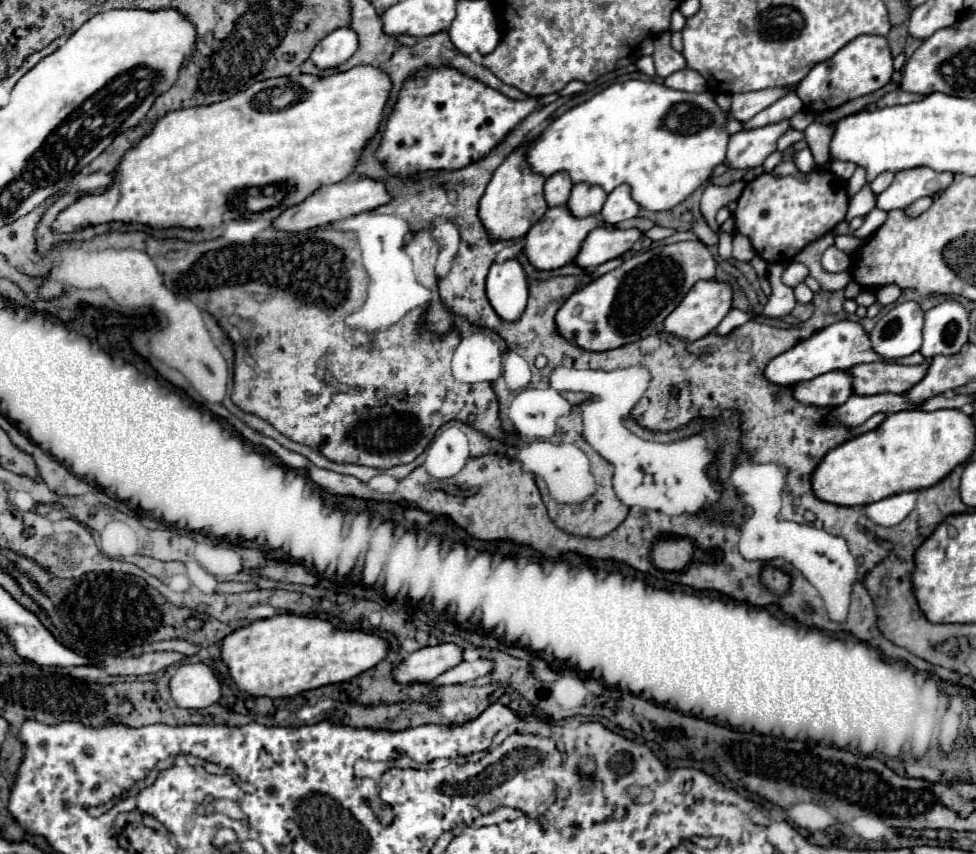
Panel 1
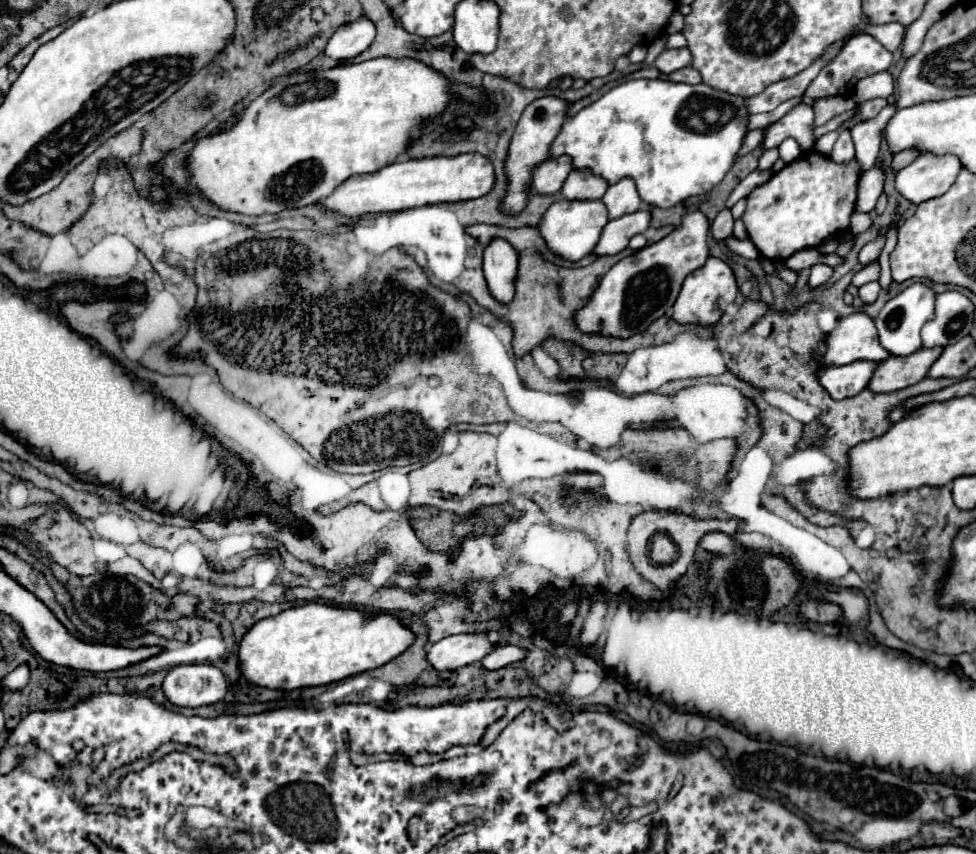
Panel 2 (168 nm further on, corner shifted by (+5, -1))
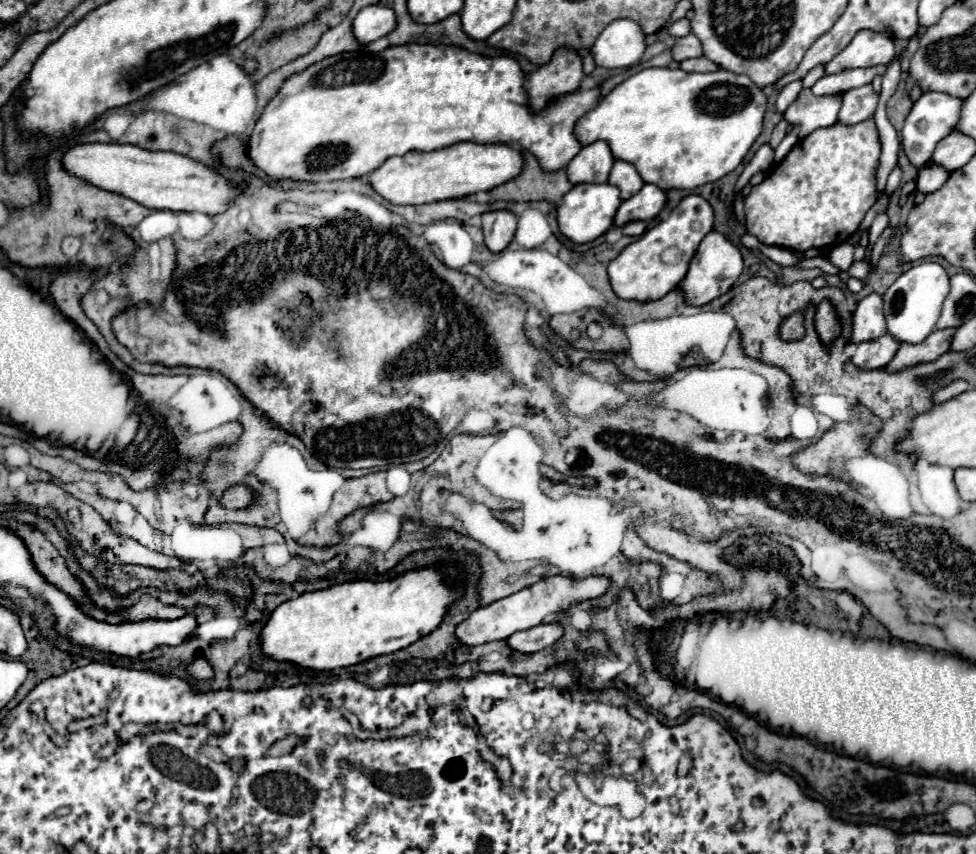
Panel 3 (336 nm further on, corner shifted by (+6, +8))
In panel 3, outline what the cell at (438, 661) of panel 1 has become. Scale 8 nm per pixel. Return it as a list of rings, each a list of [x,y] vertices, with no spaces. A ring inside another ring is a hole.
[[[556,575],[556,577],[548,577],[528,589],[522,589],[510,597],[504,597],[500,601],[494,601],[488,607],[478,607],[466,621],[456,625],[456,639],[462,645],[482,645],[488,641],[506,641],[512,633],[516,631],[524,631],[530,627],[540,625],[548,615],[566,609],[568,605],[582,601],[582,599],[590,599],[590,597],[600,597],[604,591],[608,589],[608,579],[606,577],[586,577],[584,581],[576,581],[572,577],[564,577],[564,575]]]

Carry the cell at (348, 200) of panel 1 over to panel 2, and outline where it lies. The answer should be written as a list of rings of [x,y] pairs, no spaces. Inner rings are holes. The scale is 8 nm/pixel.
[[[459,154],[451,158],[411,158],[385,166],[373,174],[351,176],[329,198],[323,200],[323,206],[349,218],[357,218],[367,212],[397,212],[407,208],[421,208],[427,204],[475,200],[489,194],[493,184],[495,170],[491,160],[483,154]]]

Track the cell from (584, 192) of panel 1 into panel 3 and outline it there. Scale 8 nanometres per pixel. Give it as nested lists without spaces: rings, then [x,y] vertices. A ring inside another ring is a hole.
[[[604,141],[582,147],[582,151],[568,163],[566,173],[572,185],[578,183],[606,183],[614,165],[610,147]]]

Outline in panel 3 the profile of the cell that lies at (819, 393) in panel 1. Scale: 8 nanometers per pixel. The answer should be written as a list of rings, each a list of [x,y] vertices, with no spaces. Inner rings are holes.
[[[882,335],[878,339],[858,343],[856,353],[852,357],[852,363],[858,369],[862,369],[862,371],[882,369],[894,357],[894,353],[898,351],[898,347],[900,347],[900,341],[896,341],[890,335]]]

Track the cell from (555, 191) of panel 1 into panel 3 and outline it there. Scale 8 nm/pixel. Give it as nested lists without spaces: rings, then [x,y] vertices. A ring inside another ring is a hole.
[[[394,45],[388,47],[380,53],[362,53],[362,51],[352,51],[352,53],[342,53],[342,55],[334,55],[334,57],[326,57],[310,67],[306,67],[304,71],[298,71],[294,75],[290,75],[280,91],[276,93],[276,97],[270,99],[270,103],[266,105],[264,113],[260,115],[260,119],[256,121],[256,127],[246,143],[248,147],[248,157],[252,159],[252,163],[264,171],[270,177],[270,183],[276,181],[296,181],[296,183],[318,183],[318,181],[338,181],[338,179],[352,179],[352,177],[362,177],[368,175],[370,171],[374,171],[376,167],[380,167],[388,157],[394,155],[404,155],[408,151],[436,151],[448,145],[454,145],[458,141],[476,141],[476,143],[512,143],[512,141],[520,141],[522,149],[530,151],[540,165],[544,165],[544,169],[564,169],[574,155],[578,155],[578,151],[582,149],[582,145],[576,141],[574,137],[574,123],[576,119],[580,119],[586,111],[590,111],[598,99],[600,99],[600,89],[590,89],[590,91],[576,91],[572,95],[562,95],[558,97],[546,111],[532,115],[526,107],[526,95],[522,95],[522,85],[524,85],[524,73],[520,71],[520,65],[516,59],[512,57],[480,57],[476,53],[470,53],[466,49],[460,47],[444,47],[444,45]]]

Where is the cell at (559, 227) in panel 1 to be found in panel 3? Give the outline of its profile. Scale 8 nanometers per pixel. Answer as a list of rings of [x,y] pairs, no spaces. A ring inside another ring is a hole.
[[[582,183],[582,185],[574,185],[572,191],[568,191],[562,197],[560,205],[556,207],[558,229],[560,229],[560,233],[566,239],[570,239],[576,245],[590,243],[590,241],[598,239],[600,235],[604,235],[612,227],[614,213],[620,207],[620,203],[622,203],[620,191],[614,185],[608,185],[608,183],[600,183],[600,185]]]

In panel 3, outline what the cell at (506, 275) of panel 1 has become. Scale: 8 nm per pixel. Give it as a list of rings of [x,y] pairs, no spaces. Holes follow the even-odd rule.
[[[490,211],[482,215],[484,243],[492,253],[504,251],[516,233],[516,217],[510,211]]]

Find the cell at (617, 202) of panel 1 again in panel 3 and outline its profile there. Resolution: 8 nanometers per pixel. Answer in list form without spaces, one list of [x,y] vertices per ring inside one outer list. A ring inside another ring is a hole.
[[[614,161],[614,167],[610,171],[610,179],[608,179],[610,185],[616,185],[620,189],[620,197],[622,201],[626,201],[628,197],[636,195],[642,187],[644,187],[644,181],[642,177],[636,173],[636,169],[632,165],[628,165],[626,161]]]

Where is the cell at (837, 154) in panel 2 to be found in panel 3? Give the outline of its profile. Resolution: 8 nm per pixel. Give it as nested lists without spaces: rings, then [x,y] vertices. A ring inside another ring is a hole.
[[[864,85],[858,89],[850,89],[842,97],[842,107],[838,113],[838,123],[842,125],[856,125],[866,121],[874,115],[878,103],[878,95],[874,93],[872,85]]]

